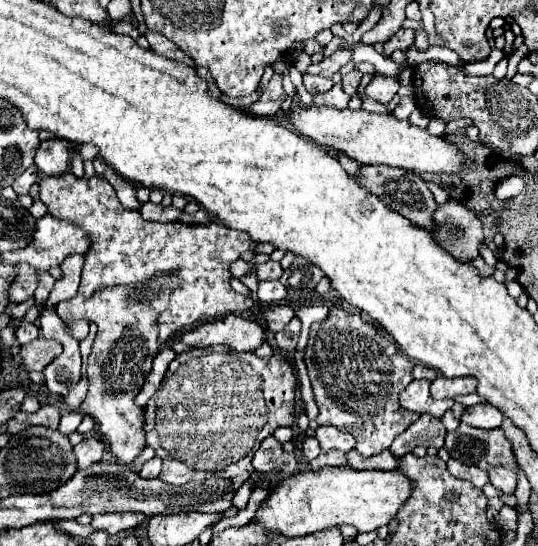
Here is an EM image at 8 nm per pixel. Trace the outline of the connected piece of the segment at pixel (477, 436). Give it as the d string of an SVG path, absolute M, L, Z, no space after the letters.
M461 423L455 431L449 431L445 437L445 449L453 459L459 459L465 465L477 465L481 469L503 467L505 457L513 457L511 443L505 439L501 429L475 429Z

